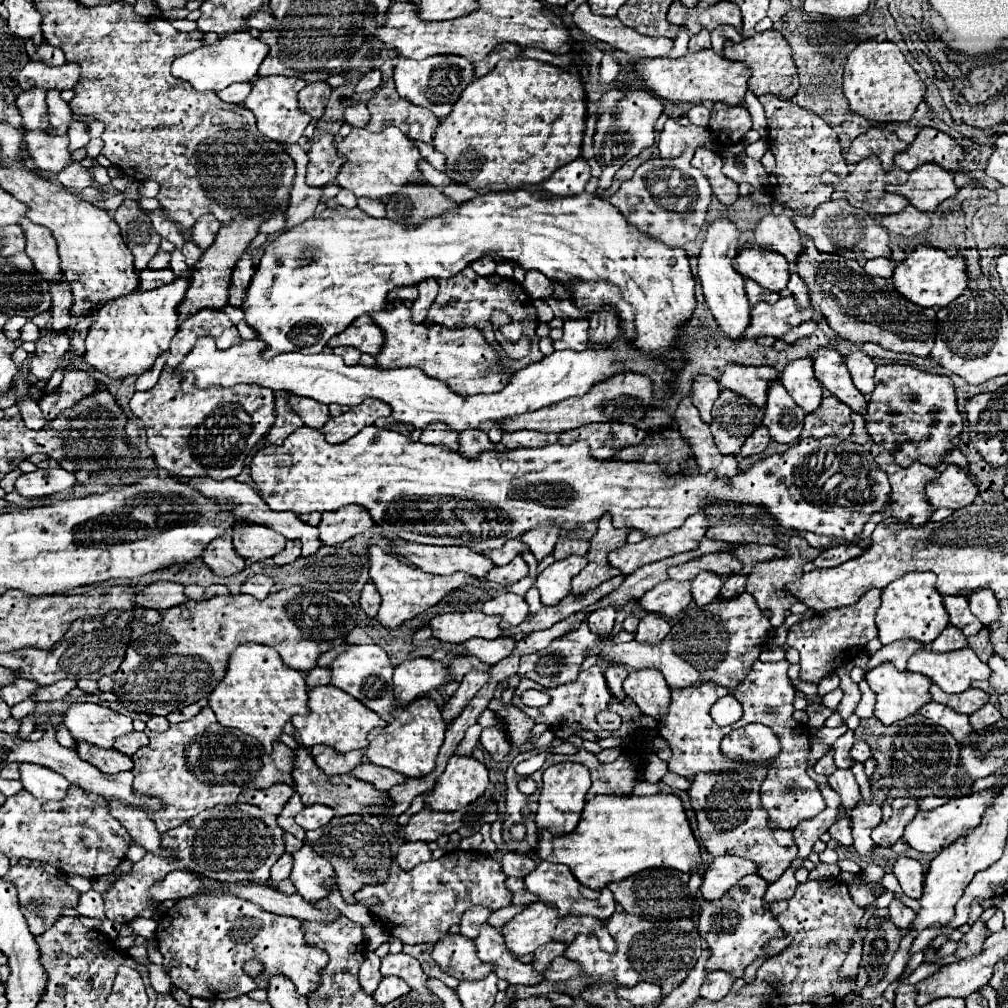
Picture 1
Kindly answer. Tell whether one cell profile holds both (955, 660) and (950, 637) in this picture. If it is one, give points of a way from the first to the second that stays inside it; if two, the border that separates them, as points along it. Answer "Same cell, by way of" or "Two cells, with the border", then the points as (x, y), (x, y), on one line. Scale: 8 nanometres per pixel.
Two cells, with the border (928, 647), (932, 651), (935, 651), (936, 653), (947, 653), (950, 651), (958, 651), (958, 649), (965, 649), (969, 646)

